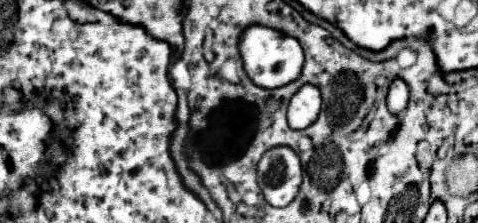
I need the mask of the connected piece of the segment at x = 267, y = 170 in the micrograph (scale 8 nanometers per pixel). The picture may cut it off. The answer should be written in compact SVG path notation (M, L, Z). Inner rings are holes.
M274 147L258 163L258 185L274 207L286 207L298 195L302 165L290 147Z

